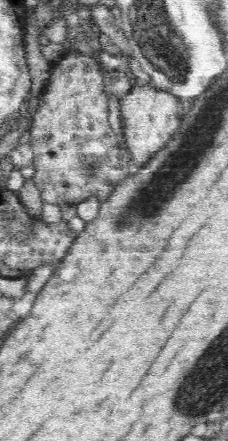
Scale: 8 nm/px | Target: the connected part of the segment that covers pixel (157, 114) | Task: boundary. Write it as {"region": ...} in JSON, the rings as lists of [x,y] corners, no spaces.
{"region":[[[137,82],[131,91],[120,100],[120,116],[125,144],[127,144],[132,162],[137,162],[137,165],[141,167],[146,162],[153,160],[154,154],[173,140],[187,111],[186,103],[167,92],[159,91],[151,84],[143,86]]]}

